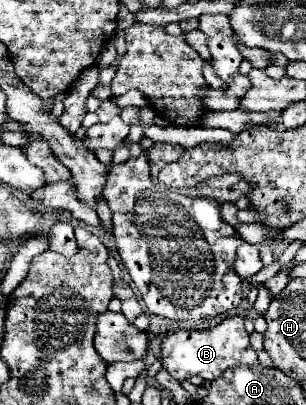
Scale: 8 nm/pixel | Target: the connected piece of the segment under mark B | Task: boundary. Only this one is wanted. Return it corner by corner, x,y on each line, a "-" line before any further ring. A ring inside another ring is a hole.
227,317
223,323
209,331
173,331
163,339
163,365
173,369
177,381
185,381
191,375
203,379
217,379
225,369
235,365
257,365
257,353
249,345
249,333
243,327
243,317

